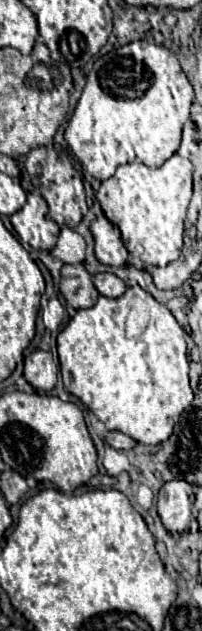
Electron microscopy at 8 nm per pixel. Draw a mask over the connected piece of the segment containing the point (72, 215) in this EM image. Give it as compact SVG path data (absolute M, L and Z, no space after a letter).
M52 146L36 148L26 156L26 170L34 184L34 188L42 194L42 198L48 202L48 218L54 220L60 228L76 228L88 210L84 186L80 174L74 170L70 158L66 154L56 152Z

